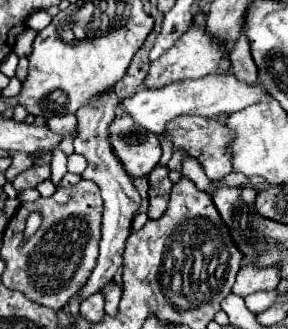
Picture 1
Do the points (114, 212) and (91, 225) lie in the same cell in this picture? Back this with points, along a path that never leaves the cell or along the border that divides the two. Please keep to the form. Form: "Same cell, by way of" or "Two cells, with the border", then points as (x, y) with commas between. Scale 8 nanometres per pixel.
Two cells, with the border (78, 295), (79, 290), (89, 281), (97, 265), (104, 212), (104, 202), (99, 186), (92, 180), (83, 179)

